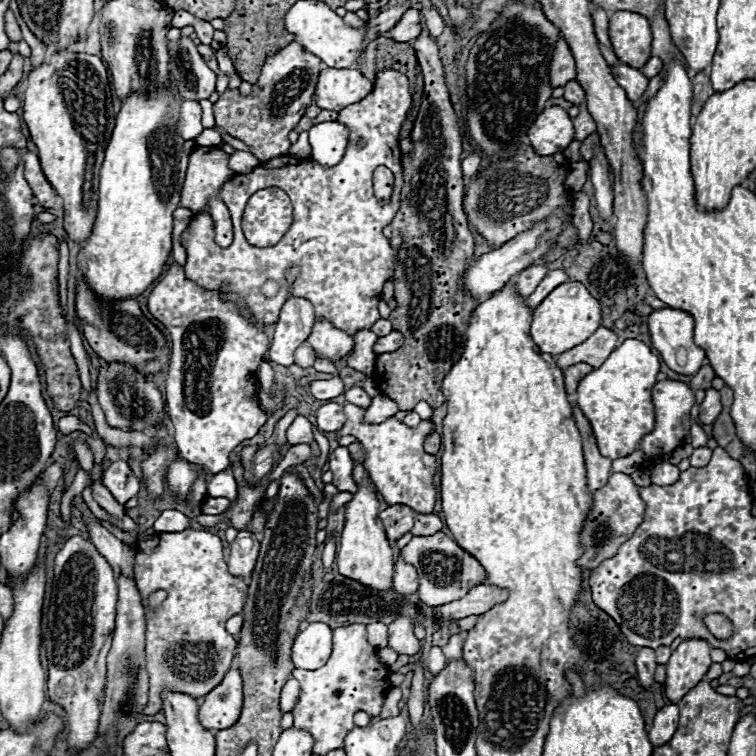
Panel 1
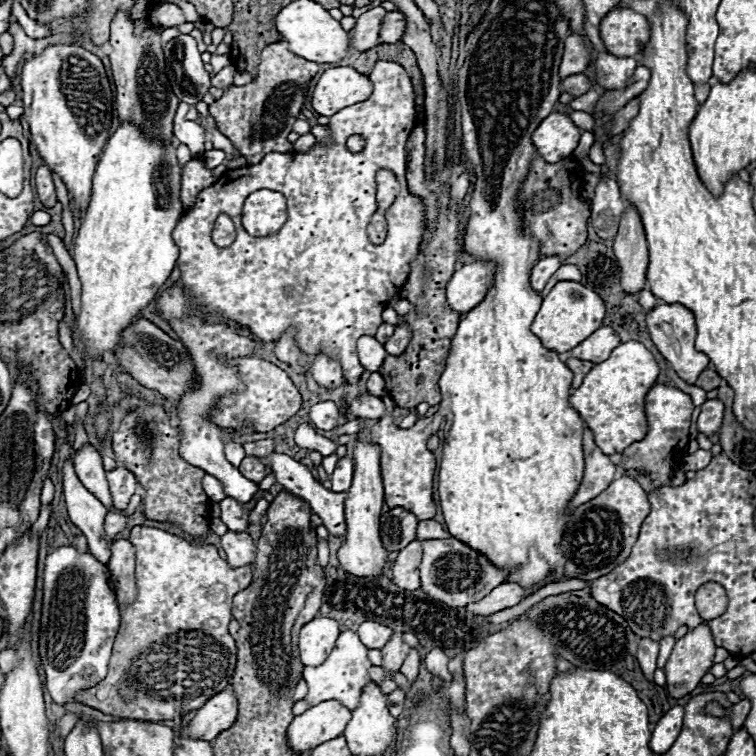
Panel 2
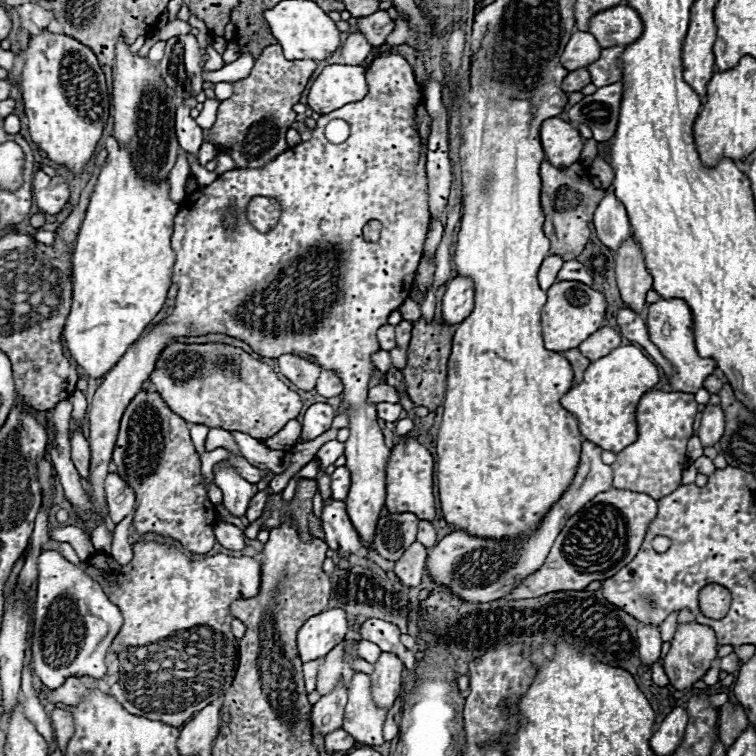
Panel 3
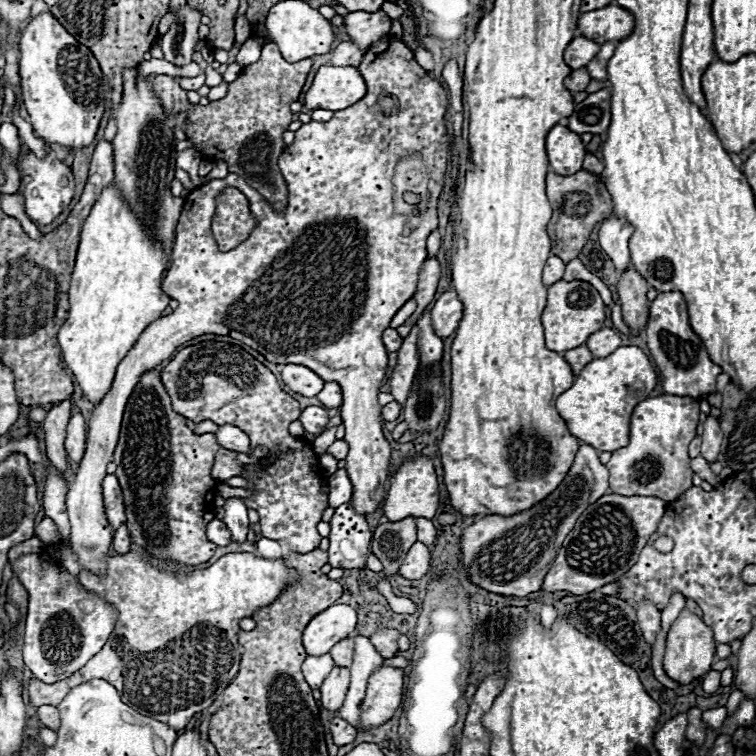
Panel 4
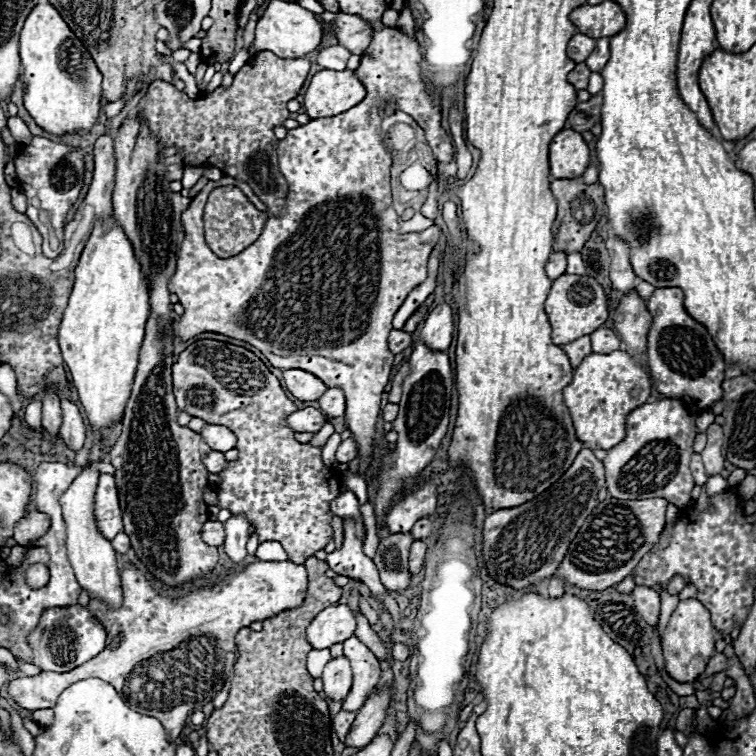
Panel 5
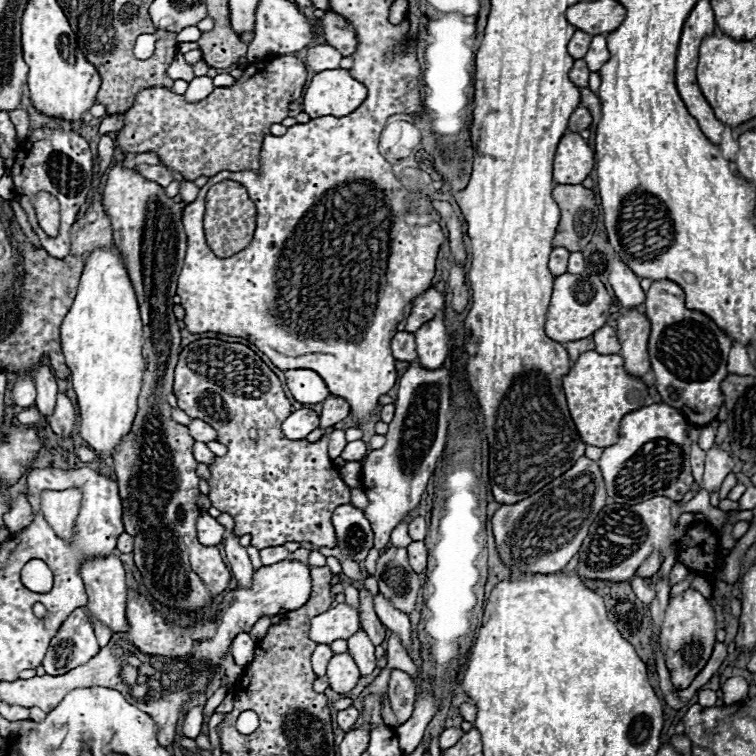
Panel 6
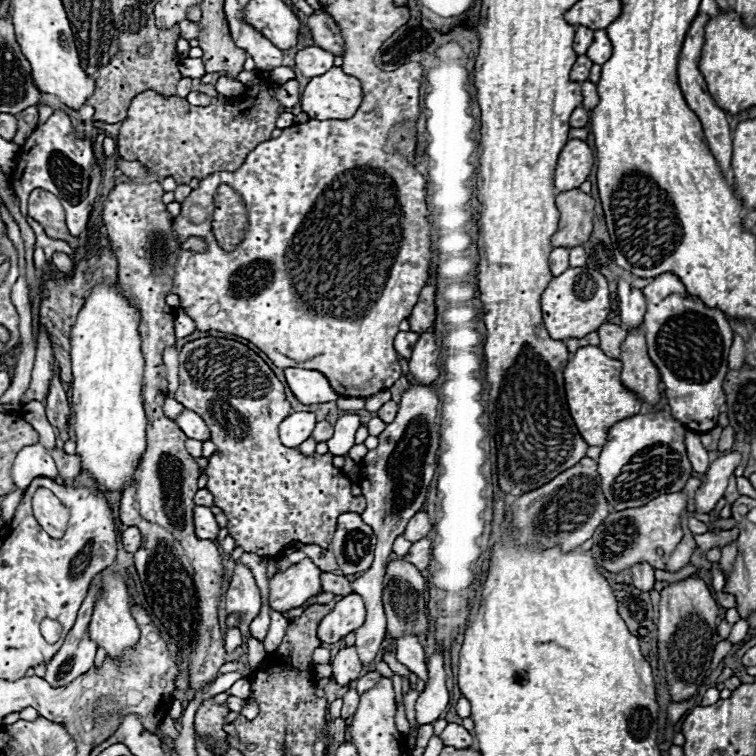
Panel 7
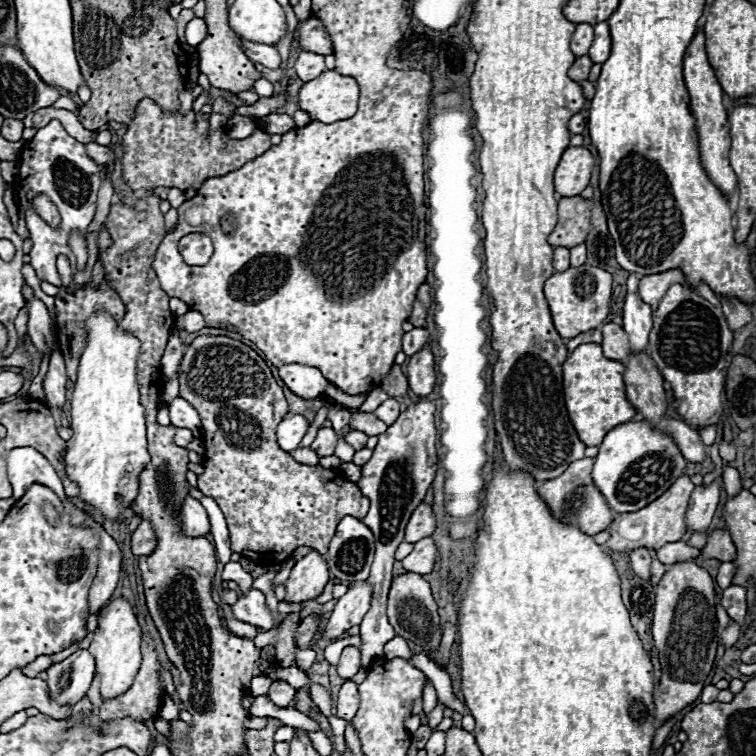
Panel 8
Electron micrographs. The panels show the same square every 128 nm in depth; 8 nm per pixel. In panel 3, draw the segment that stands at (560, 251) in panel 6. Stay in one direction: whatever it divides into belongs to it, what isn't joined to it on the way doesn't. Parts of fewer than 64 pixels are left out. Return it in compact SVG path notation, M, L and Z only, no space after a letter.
M548 256L548 258L542 262L540 272L538 272L538 280L540 280L540 288L542 288L542 290L550 288L550 284L556 282L556 276L558 276L562 264L564 264L564 260L562 260L560 256Z

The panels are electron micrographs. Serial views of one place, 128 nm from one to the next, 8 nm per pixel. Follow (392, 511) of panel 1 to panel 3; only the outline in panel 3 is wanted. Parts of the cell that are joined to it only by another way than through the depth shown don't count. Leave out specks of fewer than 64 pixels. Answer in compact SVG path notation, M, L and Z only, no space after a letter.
M412 512L404 514L386 514L378 520L372 550L378 552L382 558L396 562L402 552L416 542L416 530L418 530L418 518Z

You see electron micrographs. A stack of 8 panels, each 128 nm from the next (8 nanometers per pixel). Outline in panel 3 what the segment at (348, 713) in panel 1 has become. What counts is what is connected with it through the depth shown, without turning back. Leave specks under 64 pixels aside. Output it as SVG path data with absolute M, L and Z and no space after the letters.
M346 642L338 644L334 650L330 650L326 656L324 656L324 664L320 666L320 674L318 674L318 684L316 684L316 690L320 694L326 694L330 692L330 688L334 688L334 684L338 680L344 680L344 684L348 686L350 678L354 676L354 670L346 664L344 660L344 648L346 648Z

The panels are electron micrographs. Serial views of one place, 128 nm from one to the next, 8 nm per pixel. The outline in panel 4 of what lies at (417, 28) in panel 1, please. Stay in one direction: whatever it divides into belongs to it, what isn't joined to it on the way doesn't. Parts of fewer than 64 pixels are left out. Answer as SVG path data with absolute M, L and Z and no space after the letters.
M380 10L380 12L348 12L344 16L346 34L350 36L350 42L358 44L360 50L368 50L370 44L380 40L382 36L390 34L392 20Z

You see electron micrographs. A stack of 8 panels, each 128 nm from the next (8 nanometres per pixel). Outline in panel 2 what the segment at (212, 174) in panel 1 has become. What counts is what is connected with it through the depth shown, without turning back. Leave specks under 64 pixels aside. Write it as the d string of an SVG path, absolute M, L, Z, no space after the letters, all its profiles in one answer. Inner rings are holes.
M190 160L184 166L184 170L182 170L182 192L180 192L180 200L182 200L184 208L190 208L190 204L194 204L198 192L202 192L202 188L208 188L210 184L214 184L214 180L218 180L218 178L212 176L212 170L206 168L206 164L202 160ZM222 214L222 216L216 220L214 232L212 232L214 244L218 244L218 246L230 246L230 244L234 242L234 236L236 236L236 232L234 232L232 220Z

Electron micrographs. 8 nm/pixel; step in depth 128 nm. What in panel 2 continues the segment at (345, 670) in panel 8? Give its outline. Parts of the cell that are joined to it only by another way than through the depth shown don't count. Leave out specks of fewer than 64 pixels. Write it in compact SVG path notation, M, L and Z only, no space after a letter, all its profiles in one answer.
M324 700L292 720L288 728L288 744L296 752L312 750L318 744L340 736L346 720L350 720L350 710L346 706L338 700Z

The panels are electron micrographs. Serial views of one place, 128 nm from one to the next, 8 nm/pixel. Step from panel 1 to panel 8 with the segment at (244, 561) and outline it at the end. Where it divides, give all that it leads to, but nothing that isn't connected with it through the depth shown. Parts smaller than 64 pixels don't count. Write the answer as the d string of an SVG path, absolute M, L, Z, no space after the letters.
M186 496L180 512L178 512L178 520L180 520L180 530L184 536L188 538L198 538L198 536L206 536L210 532L210 522L208 522L208 514L202 508L202 504L192 498Z

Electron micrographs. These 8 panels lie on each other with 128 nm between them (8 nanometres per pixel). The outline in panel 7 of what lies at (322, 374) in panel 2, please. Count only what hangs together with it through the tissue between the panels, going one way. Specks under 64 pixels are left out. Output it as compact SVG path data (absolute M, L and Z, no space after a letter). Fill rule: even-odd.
M340 396L336 400L336 404L344 412L348 412L348 410L362 410L364 408L364 400L362 398L344 398L344 396ZM326 420L324 422L318 422L316 428L314 428L314 432L312 432L312 438L316 442L328 442L332 438L332 426Z

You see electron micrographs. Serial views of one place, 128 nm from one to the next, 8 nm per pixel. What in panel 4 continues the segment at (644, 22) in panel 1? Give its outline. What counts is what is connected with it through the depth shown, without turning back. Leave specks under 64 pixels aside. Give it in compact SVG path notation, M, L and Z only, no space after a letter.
M608 4L598 10L582 12L578 18L578 28L582 36L596 40L598 44L604 42L618 42L630 36L630 28L634 28L634 16L624 8Z

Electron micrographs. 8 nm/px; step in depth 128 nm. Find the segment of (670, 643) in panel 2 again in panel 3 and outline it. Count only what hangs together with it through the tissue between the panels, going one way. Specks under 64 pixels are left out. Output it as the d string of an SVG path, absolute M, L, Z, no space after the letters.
M672 612L672 614L658 626L660 632L662 632L662 640L664 640L664 642L670 642L672 636L674 636L674 632L676 632L676 618L678 618L678 612Z

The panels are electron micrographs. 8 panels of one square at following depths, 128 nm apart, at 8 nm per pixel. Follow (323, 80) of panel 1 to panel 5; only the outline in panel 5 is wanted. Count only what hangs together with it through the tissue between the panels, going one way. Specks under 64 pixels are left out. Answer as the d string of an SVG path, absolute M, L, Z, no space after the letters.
M320 70L304 94L304 110L310 118L328 118L342 114L366 96L366 88L352 70Z

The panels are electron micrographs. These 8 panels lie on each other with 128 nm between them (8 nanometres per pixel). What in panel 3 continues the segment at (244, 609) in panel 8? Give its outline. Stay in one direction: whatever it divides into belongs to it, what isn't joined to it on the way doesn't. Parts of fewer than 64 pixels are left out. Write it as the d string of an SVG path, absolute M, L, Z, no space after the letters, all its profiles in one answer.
M220 468L214 474L214 482L224 494L224 502L222 504L226 506L226 510L232 516L236 516L236 518L246 516L248 502L258 492L256 484L250 484L250 482L242 480L242 476L238 476L234 472L234 468Z

